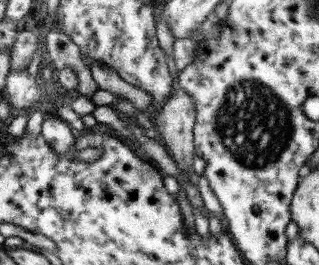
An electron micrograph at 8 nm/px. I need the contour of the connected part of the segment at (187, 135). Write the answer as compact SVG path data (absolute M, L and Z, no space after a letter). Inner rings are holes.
M180 88L172 95L161 109L156 119L156 129L160 140L170 149L183 175L190 173L194 165L195 123L197 109L193 97L185 89Z

